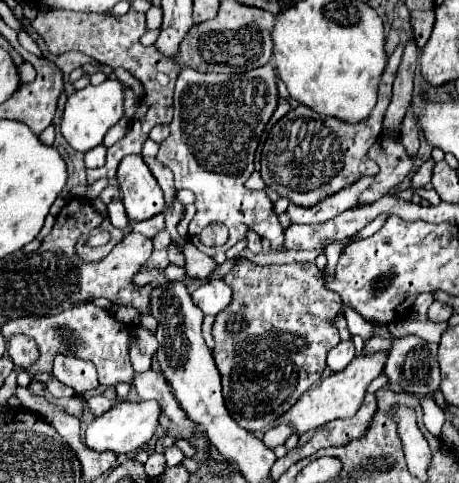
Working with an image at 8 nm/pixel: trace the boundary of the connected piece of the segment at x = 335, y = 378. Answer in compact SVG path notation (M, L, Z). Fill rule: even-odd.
M377 351L373 355L361 355L355 357L343 371L329 375L327 379L323 379L315 389L307 391L307 395L299 397L295 407L291 407L287 411L287 415L281 415L277 423L285 423L291 425L295 435L303 435L305 431L311 431L319 425L325 425L333 419L347 419L351 415L357 413L357 409L361 407L361 401L365 397L367 385L383 371L383 363L387 359L385 351Z

